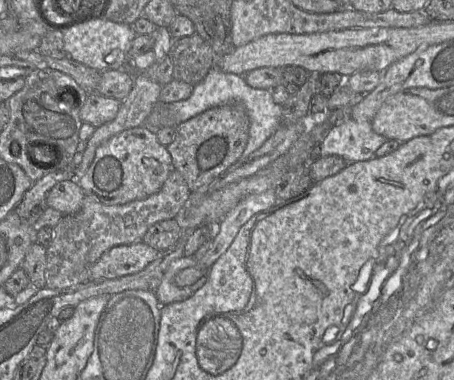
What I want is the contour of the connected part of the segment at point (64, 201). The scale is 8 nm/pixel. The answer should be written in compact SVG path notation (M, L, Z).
M76 179L64 180L48 192L46 203L48 207L58 210L63 215L71 215L81 209L85 196Z

